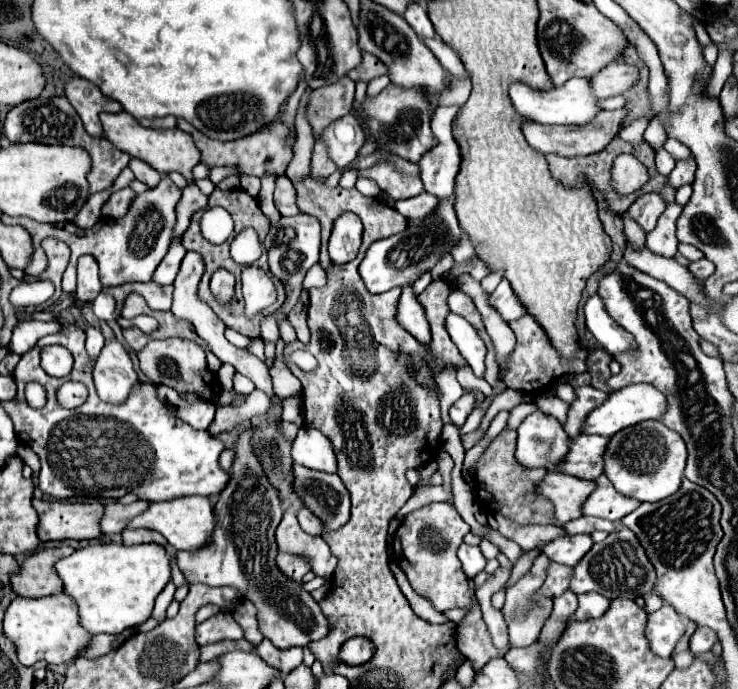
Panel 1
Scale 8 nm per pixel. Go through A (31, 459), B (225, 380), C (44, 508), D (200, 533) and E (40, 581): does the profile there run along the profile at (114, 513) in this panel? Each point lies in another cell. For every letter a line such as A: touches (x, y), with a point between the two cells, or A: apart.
A: apart
B: apart
C: touches (100, 518)
D: touches (137, 515)
E: apart

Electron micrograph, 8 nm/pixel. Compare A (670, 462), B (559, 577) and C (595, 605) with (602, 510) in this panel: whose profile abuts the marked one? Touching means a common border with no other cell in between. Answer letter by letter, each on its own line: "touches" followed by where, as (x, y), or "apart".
A: touches (620, 492)
B: apart
C: apart

